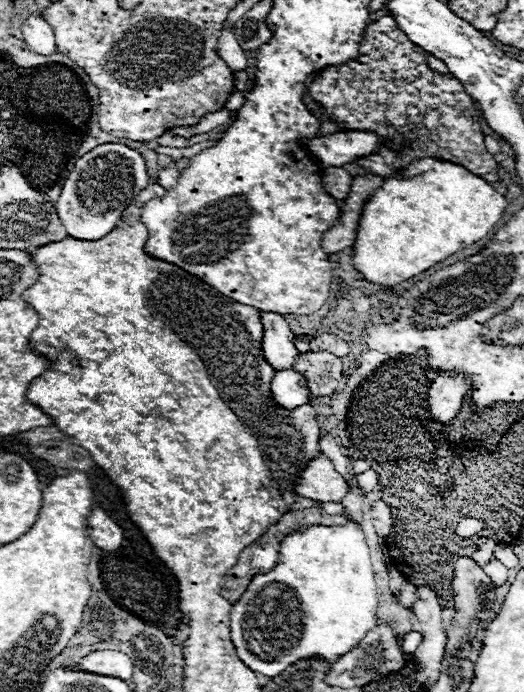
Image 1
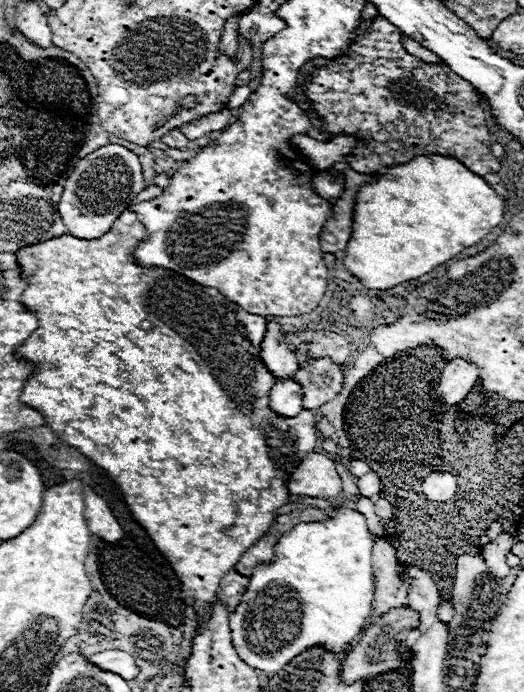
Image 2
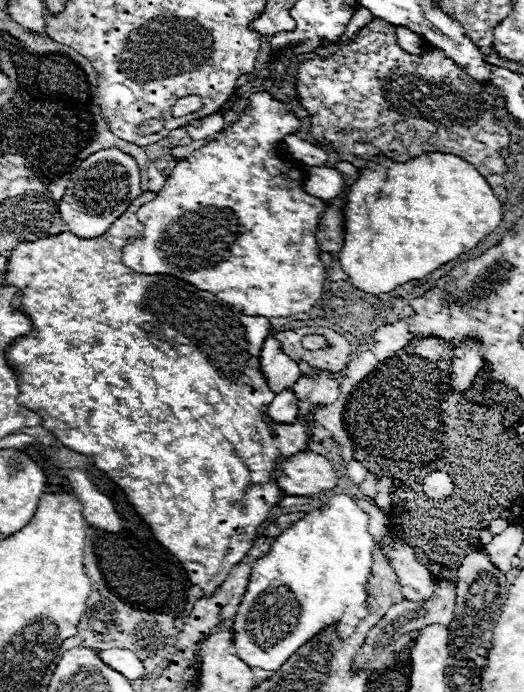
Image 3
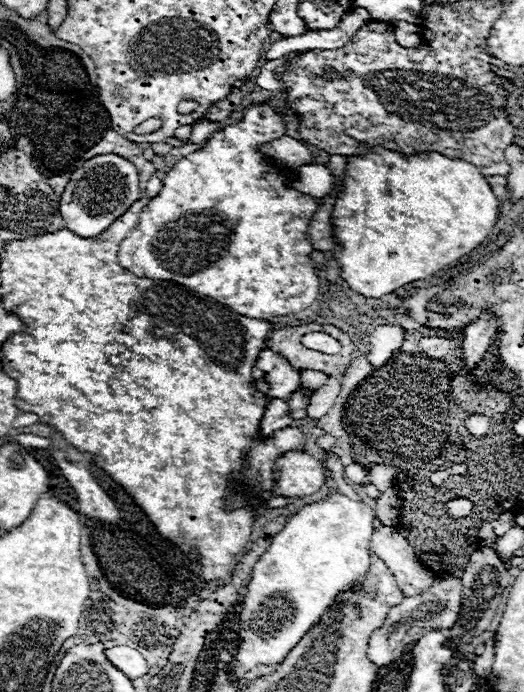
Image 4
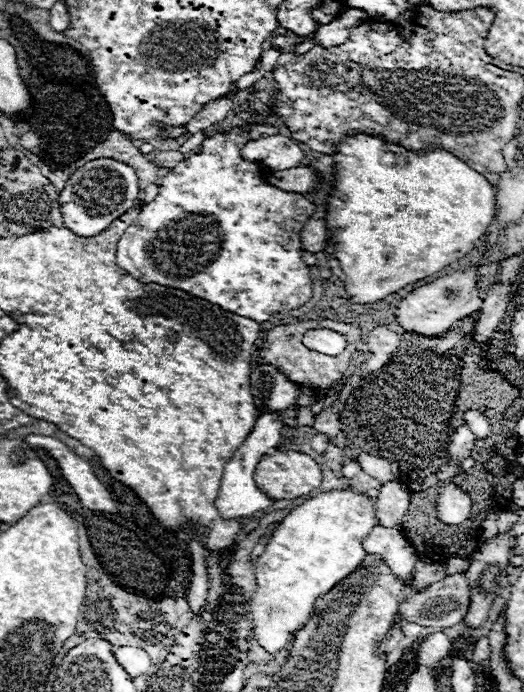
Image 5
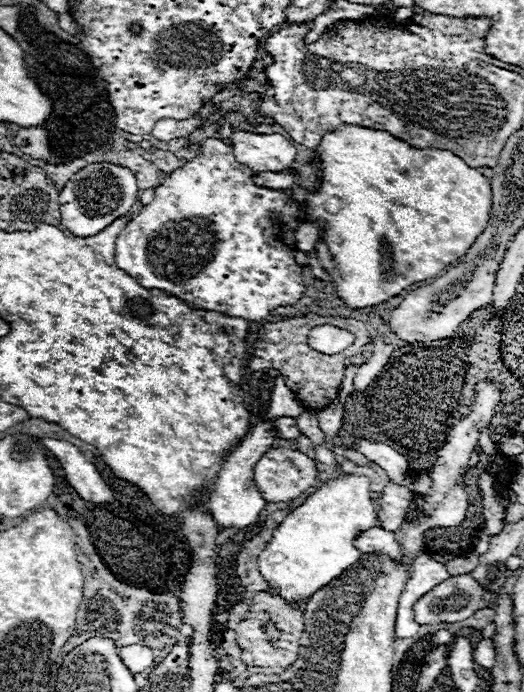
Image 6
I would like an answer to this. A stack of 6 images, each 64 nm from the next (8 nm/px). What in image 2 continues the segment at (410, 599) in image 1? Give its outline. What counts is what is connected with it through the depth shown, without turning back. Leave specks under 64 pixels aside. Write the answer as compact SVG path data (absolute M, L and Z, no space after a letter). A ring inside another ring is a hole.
M376 540L374 542L372 562L374 562L372 566L374 566L374 586L376 586L372 618L376 618L392 606L406 604L410 586L404 584L396 576L396 568L398 568L396 550L386 540Z

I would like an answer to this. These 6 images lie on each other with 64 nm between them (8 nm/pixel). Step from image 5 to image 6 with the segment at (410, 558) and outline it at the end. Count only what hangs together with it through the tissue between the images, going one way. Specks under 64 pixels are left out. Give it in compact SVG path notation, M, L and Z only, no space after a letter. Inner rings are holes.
M380 526L370 528L368 532L360 534L356 538L356 546L360 552L384 552L388 556L392 556L392 560L396 560L398 564L402 564L402 552L400 552L400 542L396 540L394 532L382 530Z

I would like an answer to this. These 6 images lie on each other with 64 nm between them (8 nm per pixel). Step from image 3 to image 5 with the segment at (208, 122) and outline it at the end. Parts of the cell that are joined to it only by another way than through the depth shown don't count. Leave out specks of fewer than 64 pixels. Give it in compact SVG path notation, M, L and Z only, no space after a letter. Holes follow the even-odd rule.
M200 130L200 132L196 132L196 134L192 134L182 146L180 146L180 150L182 150L183 154L186 154L192 150L192 148L196 148L196 146L200 146L202 144L202 140L206 138L206 132L204 130Z

